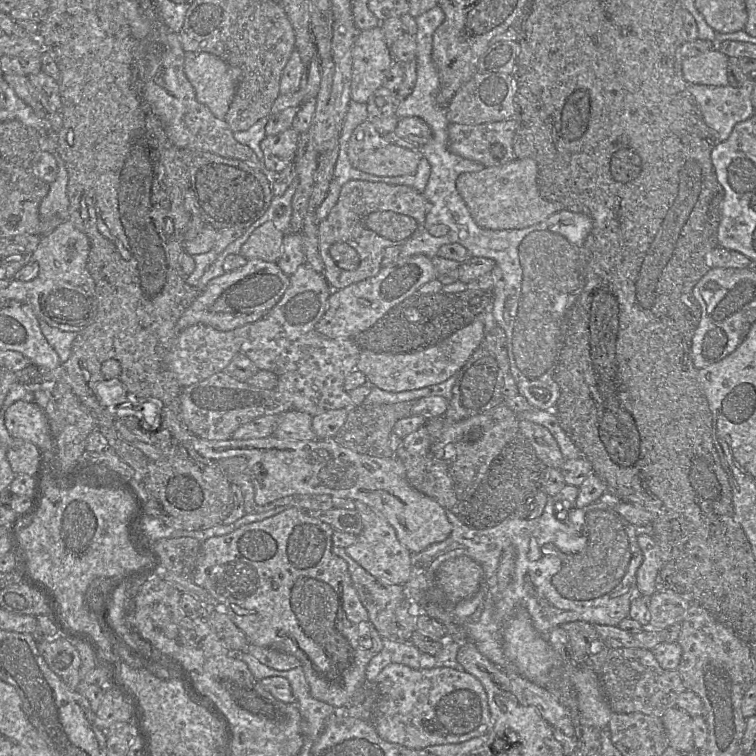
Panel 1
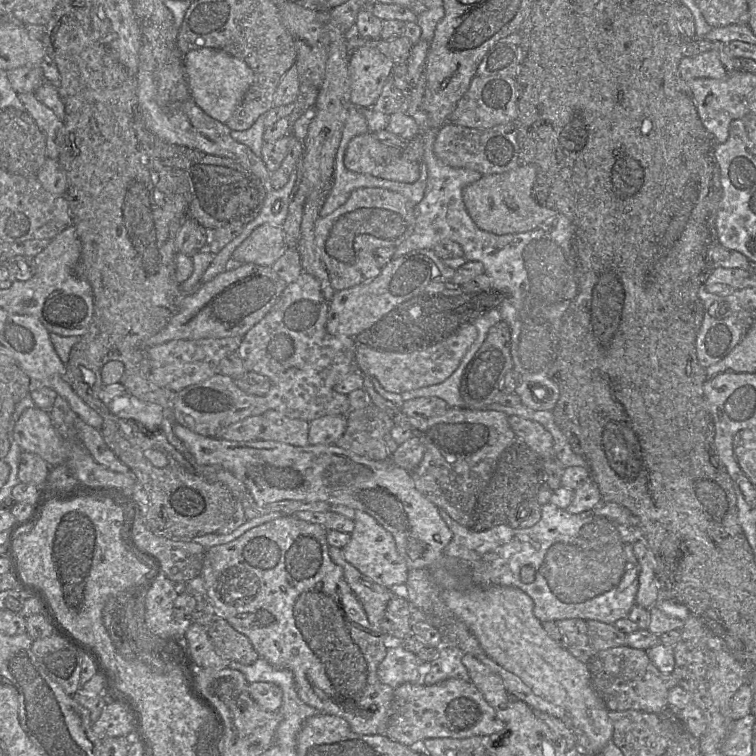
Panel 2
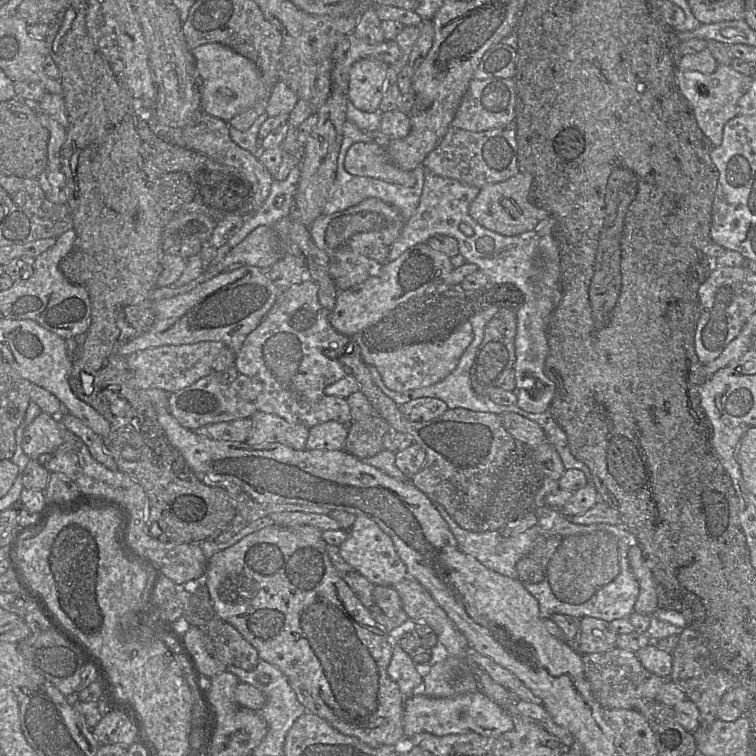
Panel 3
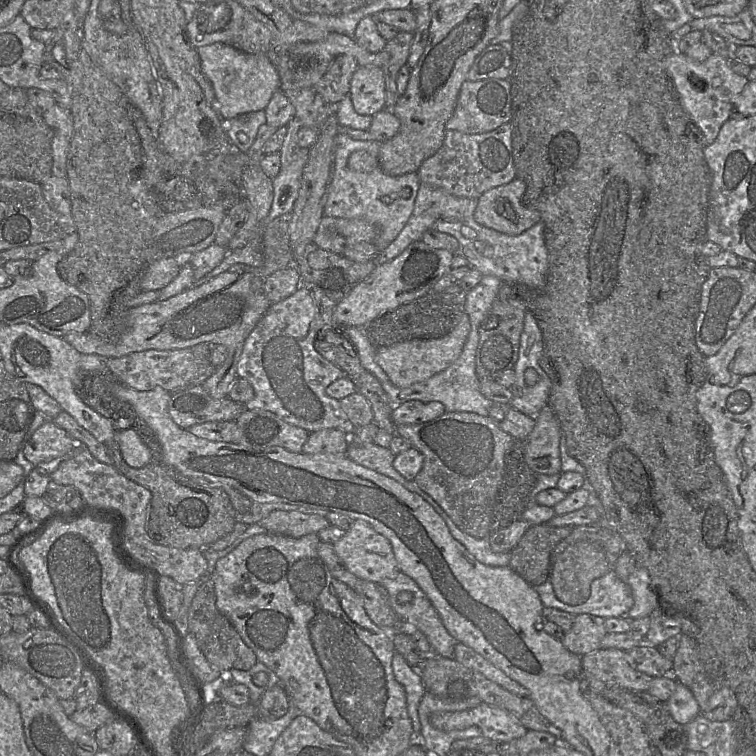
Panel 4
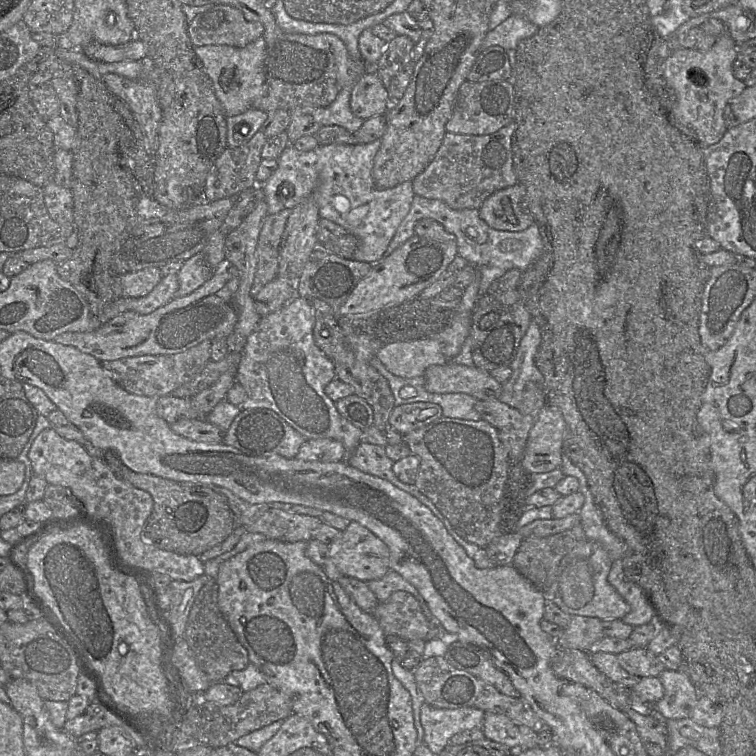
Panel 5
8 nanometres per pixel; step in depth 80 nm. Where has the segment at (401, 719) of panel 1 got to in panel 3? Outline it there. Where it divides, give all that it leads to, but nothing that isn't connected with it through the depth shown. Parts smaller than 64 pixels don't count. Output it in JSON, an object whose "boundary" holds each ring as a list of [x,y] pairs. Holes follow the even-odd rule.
{"boundary":[[[481,691],[448,698],[428,697],[417,692],[404,701],[403,731],[405,738],[412,738],[424,732],[436,736],[475,732],[483,737],[494,739],[512,730],[513,727],[512,717]]]}

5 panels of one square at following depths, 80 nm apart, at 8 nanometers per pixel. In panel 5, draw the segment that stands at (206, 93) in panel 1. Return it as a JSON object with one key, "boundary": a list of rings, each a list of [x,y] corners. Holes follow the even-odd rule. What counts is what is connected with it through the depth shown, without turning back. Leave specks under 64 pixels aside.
{"boundary":[[[260,37],[238,48],[229,45],[206,45],[194,47],[205,73],[212,82],[214,93],[224,108],[227,117],[239,115],[249,108],[265,91],[266,42]]]}

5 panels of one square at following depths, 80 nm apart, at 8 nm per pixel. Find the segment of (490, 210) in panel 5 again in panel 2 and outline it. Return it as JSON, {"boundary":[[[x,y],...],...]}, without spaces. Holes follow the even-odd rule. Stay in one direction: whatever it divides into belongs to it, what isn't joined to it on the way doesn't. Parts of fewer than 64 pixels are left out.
{"boundary":[[[520,163],[516,168],[482,177],[463,189],[463,202],[476,226],[497,235],[522,233],[536,229],[546,219],[556,215],[556,210],[538,204],[532,196],[537,176],[534,164]]]}

